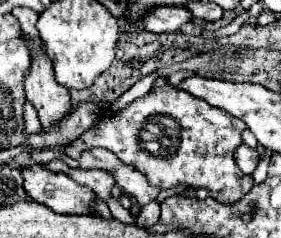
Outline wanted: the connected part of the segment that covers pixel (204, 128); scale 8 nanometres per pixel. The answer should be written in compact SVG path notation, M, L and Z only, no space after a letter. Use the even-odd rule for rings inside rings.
M158 79L154 91L132 101L110 121L102 121L96 129L86 131L78 141L66 147L66 155L77 160L85 150L108 149L122 163L136 167L154 187L204 187L216 201L232 205L254 185L252 177L240 173L234 163L234 151L242 143L244 127L244 121L238 117L222 109L212 109L182 89L172 89L168 79ZM148 137L156 137L156 155L144 149Z

